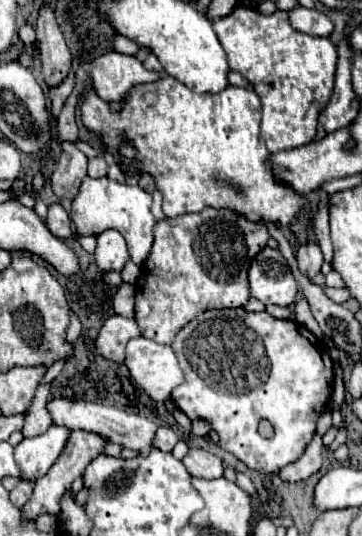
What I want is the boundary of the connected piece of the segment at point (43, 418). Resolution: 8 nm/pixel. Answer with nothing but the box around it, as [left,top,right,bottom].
[23,385,53,437]

